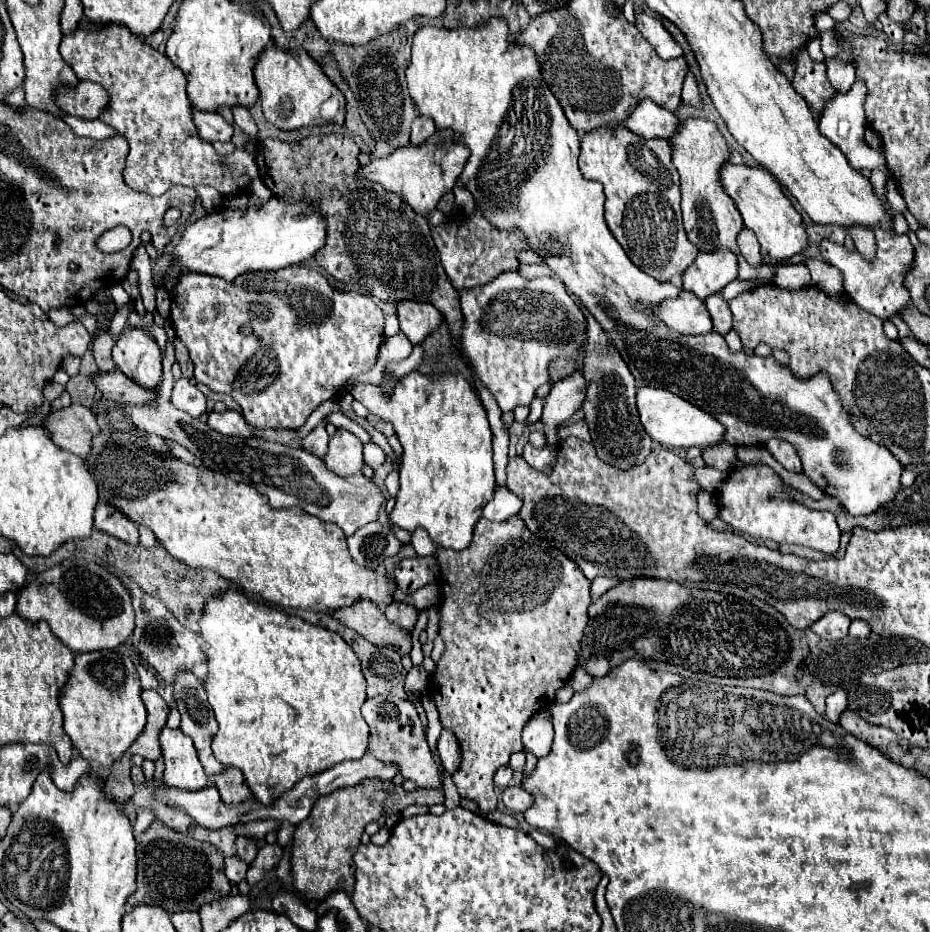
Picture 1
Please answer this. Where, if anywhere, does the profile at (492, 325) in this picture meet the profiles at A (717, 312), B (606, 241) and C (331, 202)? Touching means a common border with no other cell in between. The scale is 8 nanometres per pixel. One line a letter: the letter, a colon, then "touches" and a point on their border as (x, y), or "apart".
A: apart
B: touches (569, 291)
C: touches (462, 315)

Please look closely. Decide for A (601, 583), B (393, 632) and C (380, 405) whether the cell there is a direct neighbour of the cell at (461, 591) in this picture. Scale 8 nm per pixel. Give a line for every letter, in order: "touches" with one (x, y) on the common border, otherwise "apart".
A: touches (589, 591)
B: apart
C: touches (467, 545)

